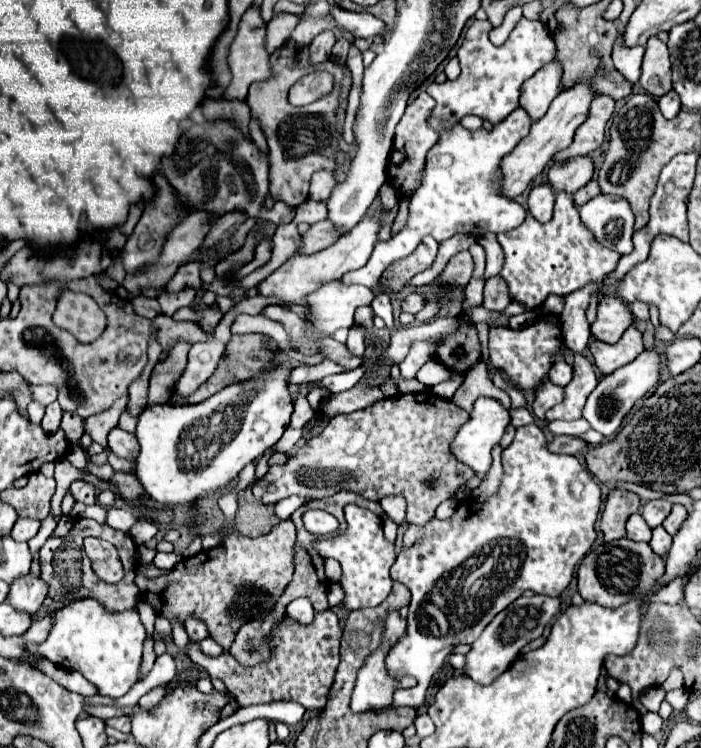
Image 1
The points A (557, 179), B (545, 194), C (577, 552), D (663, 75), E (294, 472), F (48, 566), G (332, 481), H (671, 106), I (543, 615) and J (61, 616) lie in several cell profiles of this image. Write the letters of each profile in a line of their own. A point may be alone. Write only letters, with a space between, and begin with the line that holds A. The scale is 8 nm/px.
A
B
C
D
E G
F
H
I
J

